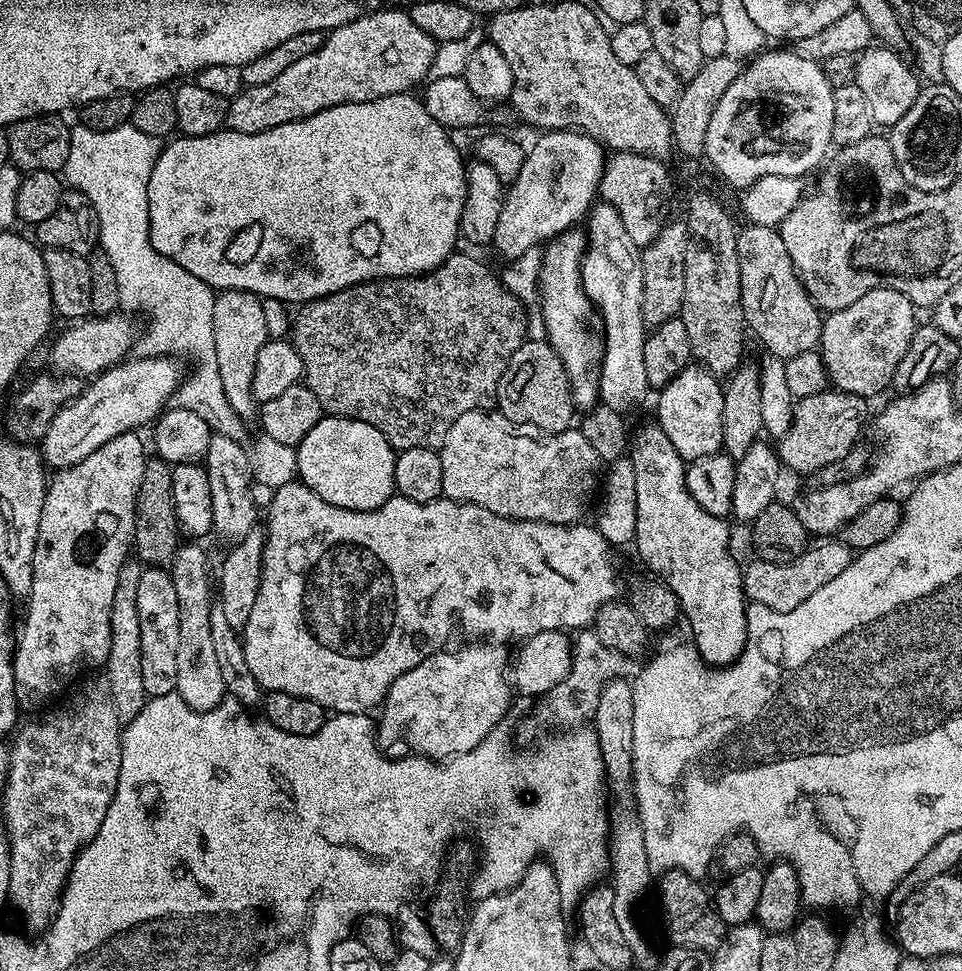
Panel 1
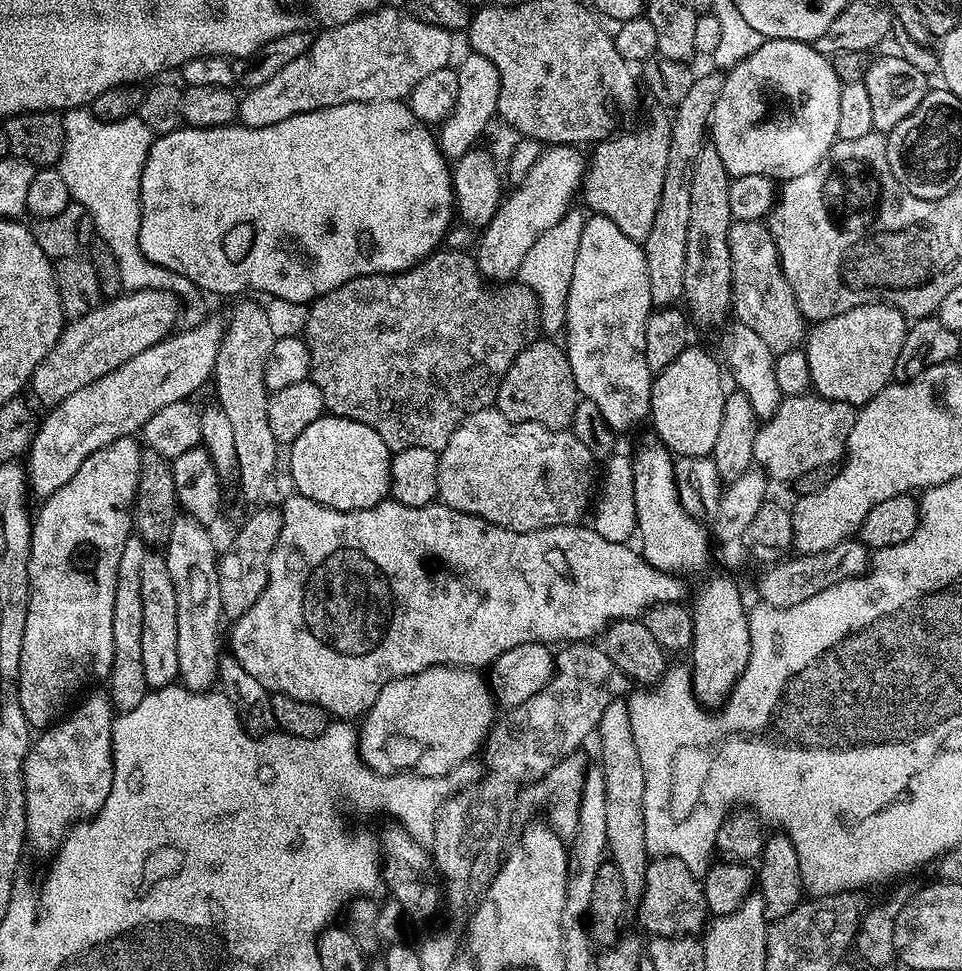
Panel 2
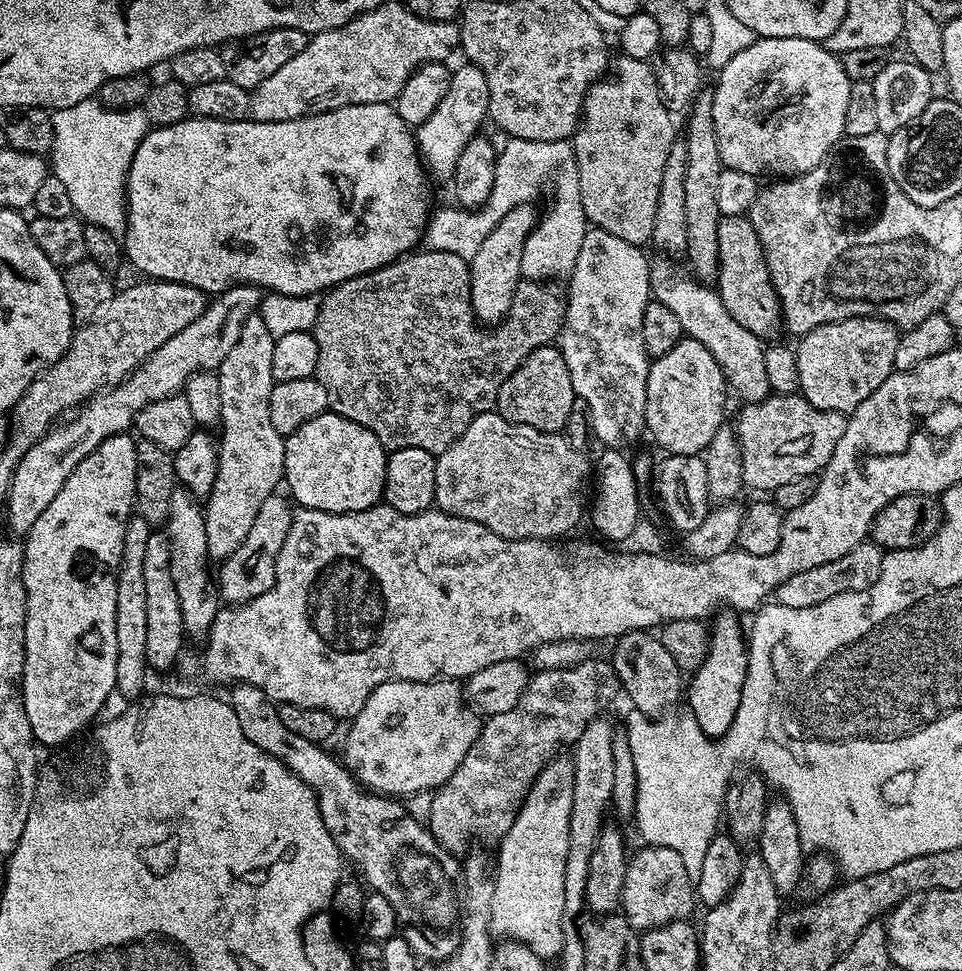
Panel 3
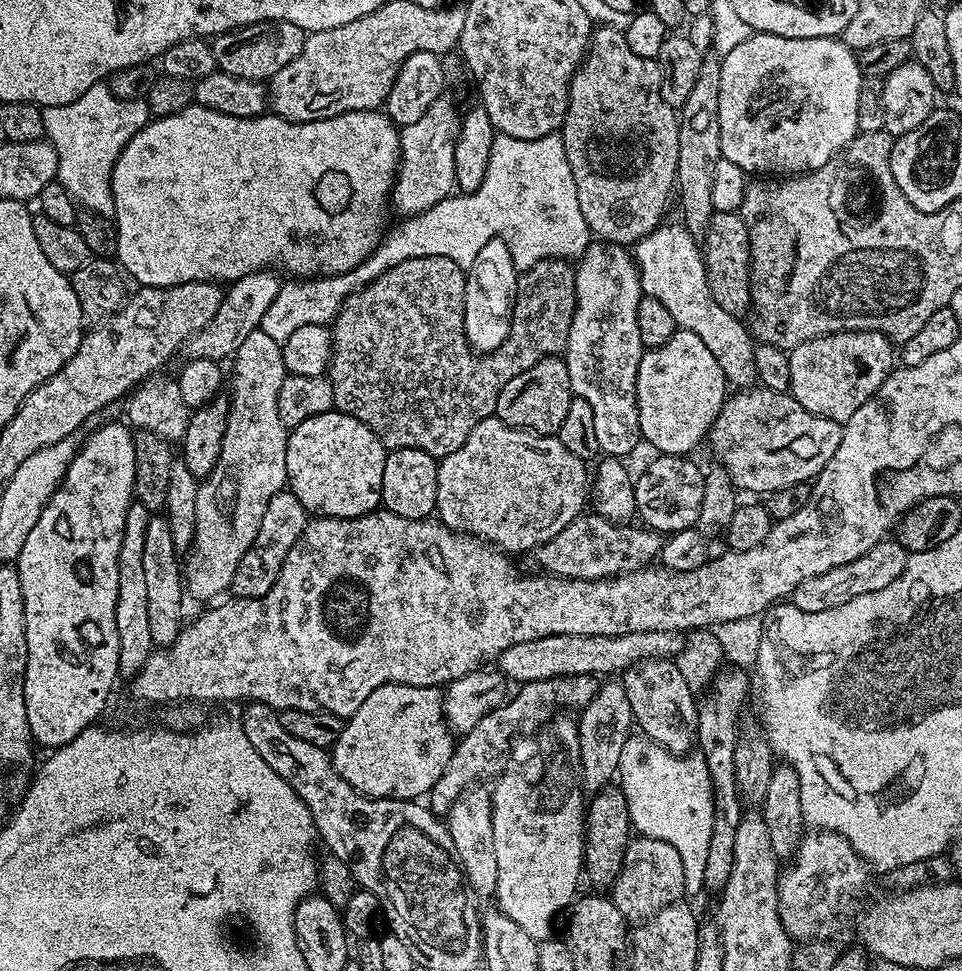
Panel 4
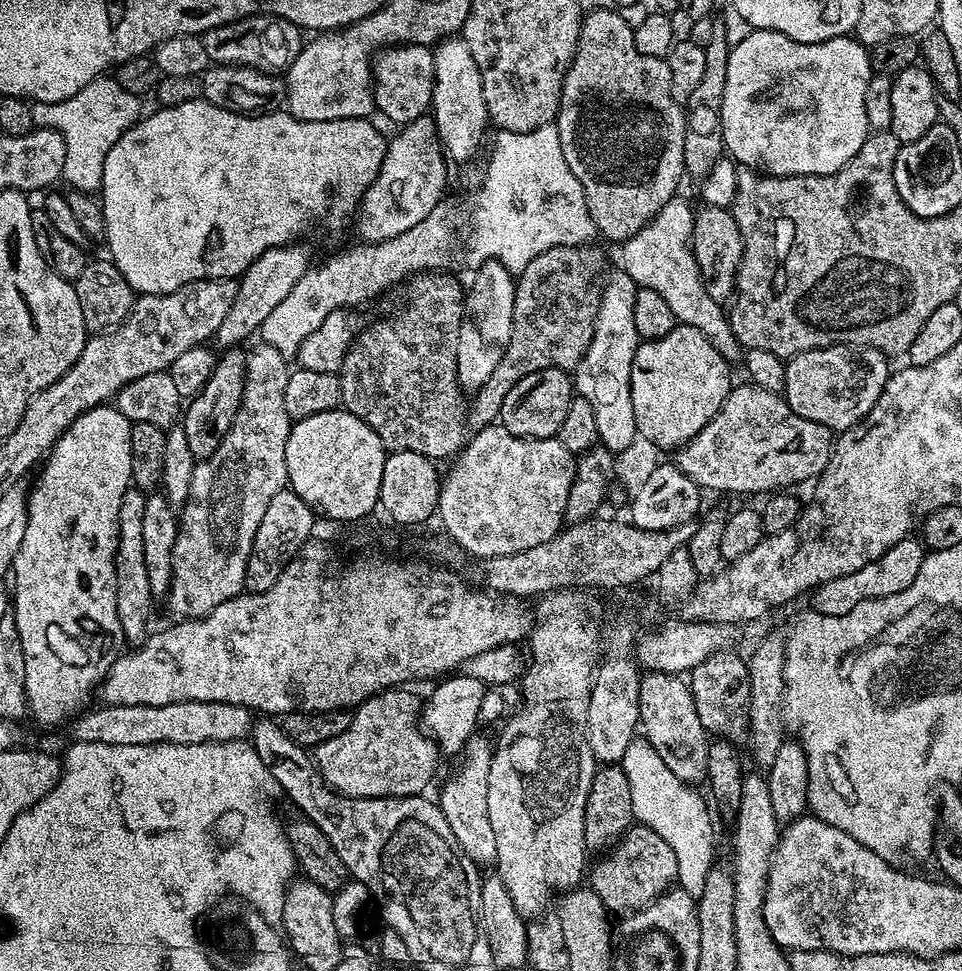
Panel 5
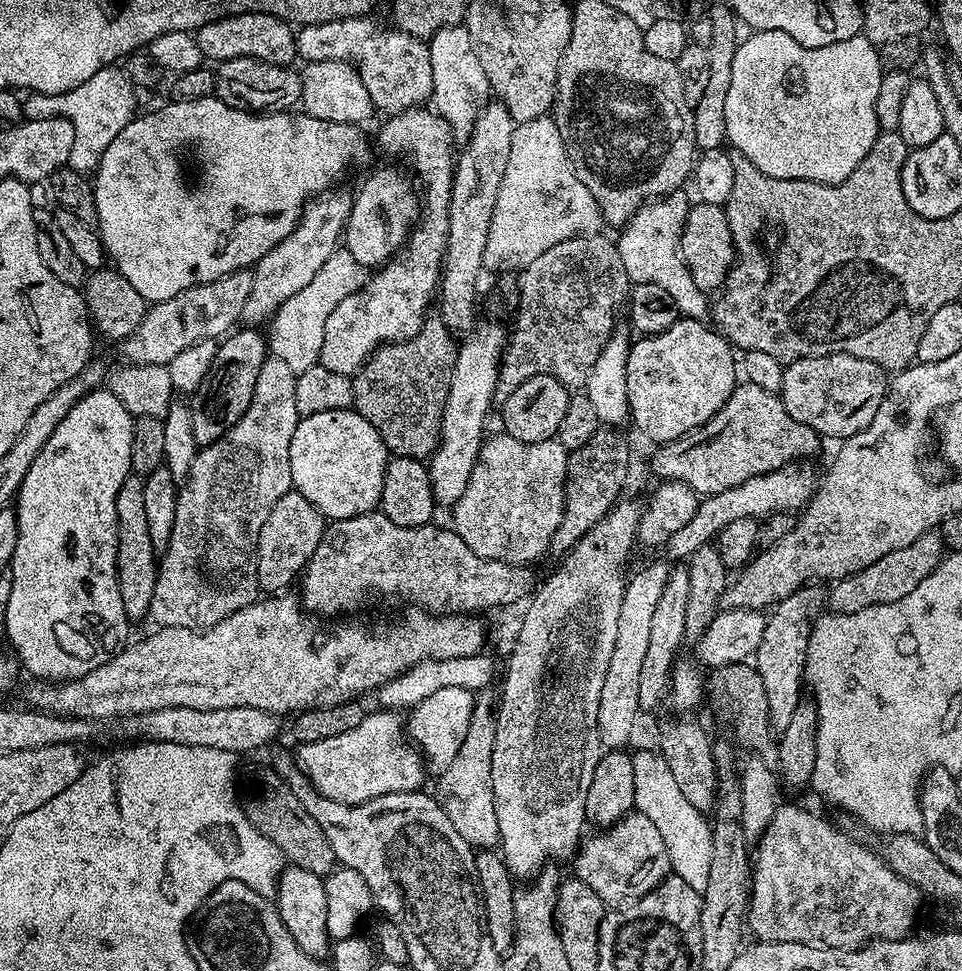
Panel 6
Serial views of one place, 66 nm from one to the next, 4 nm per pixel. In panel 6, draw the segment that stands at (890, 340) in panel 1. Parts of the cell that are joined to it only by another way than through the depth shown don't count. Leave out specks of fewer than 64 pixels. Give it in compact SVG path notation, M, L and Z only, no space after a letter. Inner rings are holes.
M839 352L798 358L787 365L778 395L794 422L810 426L821 438L829 436L835 442L843 442L874 422L874 414L878 414L878 406L882 406L889 383L889 373L881 364Z

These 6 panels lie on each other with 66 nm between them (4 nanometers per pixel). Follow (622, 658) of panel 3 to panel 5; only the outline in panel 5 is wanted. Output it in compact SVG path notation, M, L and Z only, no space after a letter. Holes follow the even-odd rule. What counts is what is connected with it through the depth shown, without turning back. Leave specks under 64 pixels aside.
M648 672L641 679L640 724L648 745L670 766L670 774L684 784L696 786L708 775L710 734L702 726L702 718L698 718L691 687L680 680L671 672Z

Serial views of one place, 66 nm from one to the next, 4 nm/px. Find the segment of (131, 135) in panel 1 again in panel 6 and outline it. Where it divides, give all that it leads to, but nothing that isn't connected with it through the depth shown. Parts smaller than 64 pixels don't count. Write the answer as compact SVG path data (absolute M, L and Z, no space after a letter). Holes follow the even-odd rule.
M109 66L98 70L94 78L82 82L82 86L74 86L74 90L62 94L42 94L33 92L24 100L24 114L27 119L41 120L61 116L69 120L74 126L74 138L81 145L96 144L94 152L77 150L70 154L67 167L85 174L95 173L102 162L102 154L106 154L106 146L122 134L124 127L137 115L137 89L126 78L123 67Z

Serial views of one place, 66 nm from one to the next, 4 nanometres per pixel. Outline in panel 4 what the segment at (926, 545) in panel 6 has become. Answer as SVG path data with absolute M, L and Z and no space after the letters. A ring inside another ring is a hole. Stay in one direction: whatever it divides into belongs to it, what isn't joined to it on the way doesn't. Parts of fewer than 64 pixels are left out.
M885 538L862 558L854 562L846 562L846 566L834 566L834 570L826 570L826 574L818 574L818 578L806 578L802 586L798 586L791 594L790 602L798 610L817 612L830 610L834 606L842 606L842 602L850 602L850 598L858 598L858 594L870 594L874 590L886 590L890 582L894 582L902 574L910 553L897 544L895 539Z

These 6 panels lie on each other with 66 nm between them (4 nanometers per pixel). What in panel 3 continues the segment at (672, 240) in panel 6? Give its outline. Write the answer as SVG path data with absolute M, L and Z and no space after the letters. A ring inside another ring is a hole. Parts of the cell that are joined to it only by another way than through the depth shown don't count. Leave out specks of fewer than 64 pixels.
M671 257L658 258L653 259L649 265L652 296L673 311L689 339L702 342L702 346L710 350L723 372L725 383L742 398L741 401L760 403L771 395L769 379L766 377L765 347L760 337L731 318L713 287L702 285L705 283L687 273L682 274Z

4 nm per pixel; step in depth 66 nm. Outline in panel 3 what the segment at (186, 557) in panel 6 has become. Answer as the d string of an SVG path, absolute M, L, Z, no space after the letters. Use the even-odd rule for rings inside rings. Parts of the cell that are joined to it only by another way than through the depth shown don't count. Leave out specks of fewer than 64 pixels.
M254 314L246 318L242 334L238 334L238 343L226 358L222 358L216 372L222 393L221 432L218 432L220 461L214 490L202 504L208 554L216 562L223 562L242 546L246 534L250 534L250 526L254 526L262 502L274 495L284 479L285 437L280 436L270 422L270 390L276 383L273 369L275 345L276 337L266 330L266 322L262 322L259 314Z

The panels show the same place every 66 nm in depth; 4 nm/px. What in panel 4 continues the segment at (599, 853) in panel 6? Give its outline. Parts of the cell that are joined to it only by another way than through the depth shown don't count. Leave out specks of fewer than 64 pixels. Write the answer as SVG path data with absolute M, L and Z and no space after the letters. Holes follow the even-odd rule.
M637 835L629 840L626 858L622 858L622 870L612 883L610 899L624 915L625 921L649 920L658 910L681 903L686 896L686 881L682 870L682 854L670 846L670 842L658 842L658 838Z

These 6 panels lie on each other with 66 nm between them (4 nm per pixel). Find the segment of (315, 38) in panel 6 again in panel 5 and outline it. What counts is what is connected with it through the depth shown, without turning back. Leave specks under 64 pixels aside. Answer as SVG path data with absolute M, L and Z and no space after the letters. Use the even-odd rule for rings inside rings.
M426 44L389 46L375 57L372 70L376 108L396 126L412 123L432 107L434 90L433 49Z

